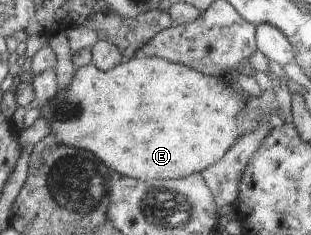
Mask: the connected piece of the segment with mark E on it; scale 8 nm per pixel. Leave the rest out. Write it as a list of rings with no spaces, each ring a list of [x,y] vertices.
[[[139,55],[134,59],[127,60],[125,63],[116,66],[113,70],[104,71],[97,68],[92,62],[86,66],[77,69],[74,79],[67,87],[58,90],[56,96],[48,99],[46,103],[39,103],[41,118],[50,122],[52,133],[57,137],[60,145],[83,149],[90,151],[98,157],[102,163],[112,172],[122,174],[142,181],[169,180],[190,177],[191,175],[202,173],[205,169],[219,162],[236,145],[238,138],[245,132],[253,128],[253,120],[259,117],[260,111],[264,111],[268,116],[276,115],[278,102],[274,91],[261,91],[259,98],[248,95],[238,84],[232,82],[220,81],[215,77],[203,74],[198,70],[193,70],[179,63],[169,62],[156,56]]]

